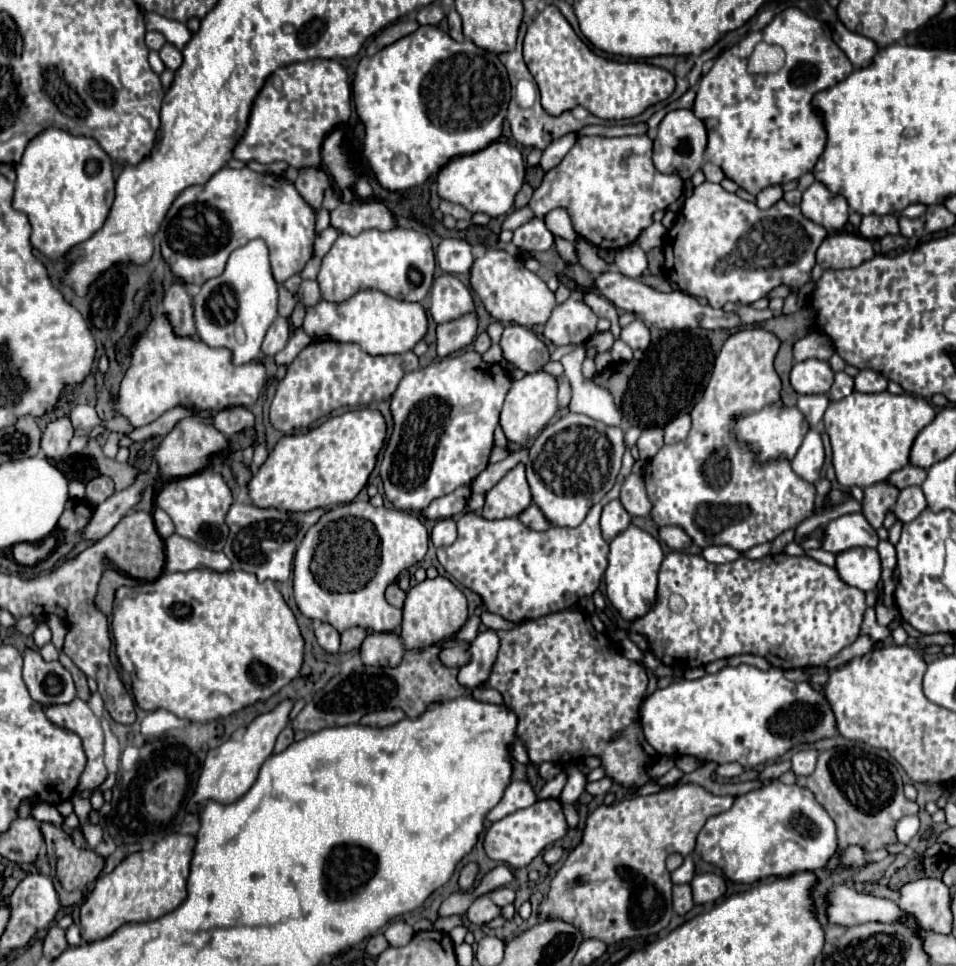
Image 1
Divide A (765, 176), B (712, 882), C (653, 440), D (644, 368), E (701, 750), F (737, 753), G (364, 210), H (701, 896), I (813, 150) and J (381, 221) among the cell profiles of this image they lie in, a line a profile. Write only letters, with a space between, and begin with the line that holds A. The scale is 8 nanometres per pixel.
A I
B H
C
D
E F
G J

